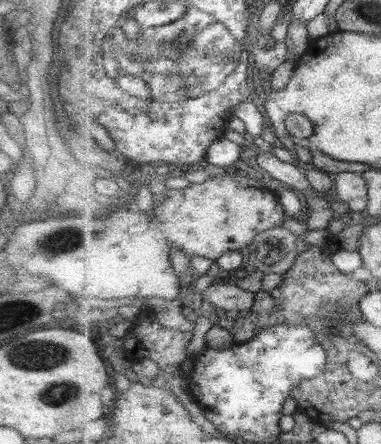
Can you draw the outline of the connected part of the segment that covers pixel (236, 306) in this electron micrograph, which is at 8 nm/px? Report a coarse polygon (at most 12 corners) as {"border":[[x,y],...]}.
{"border":[[225,281],[204,299],[218,310],[240,312],[255,305],[255,292]]}

